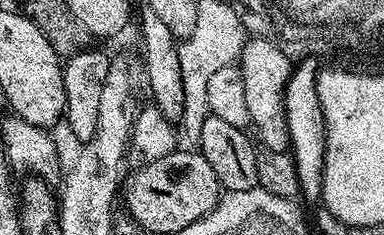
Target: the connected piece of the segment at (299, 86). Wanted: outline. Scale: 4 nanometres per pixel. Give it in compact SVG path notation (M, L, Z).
M316 57L302 60L291 72L286 85L285 109L290 135L290 151L296 165L300 195L310 203L318 203L322 191L322 173L325 167L325 119L319 105L317 73L320 69Z

